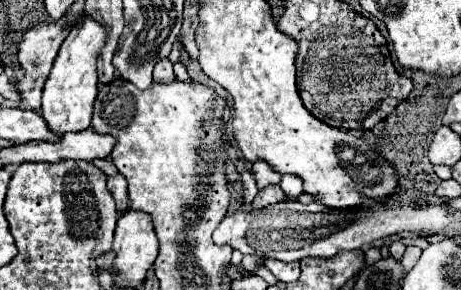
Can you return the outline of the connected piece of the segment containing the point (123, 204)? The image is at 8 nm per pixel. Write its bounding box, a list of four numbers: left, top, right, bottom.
[107,175,129,215]

